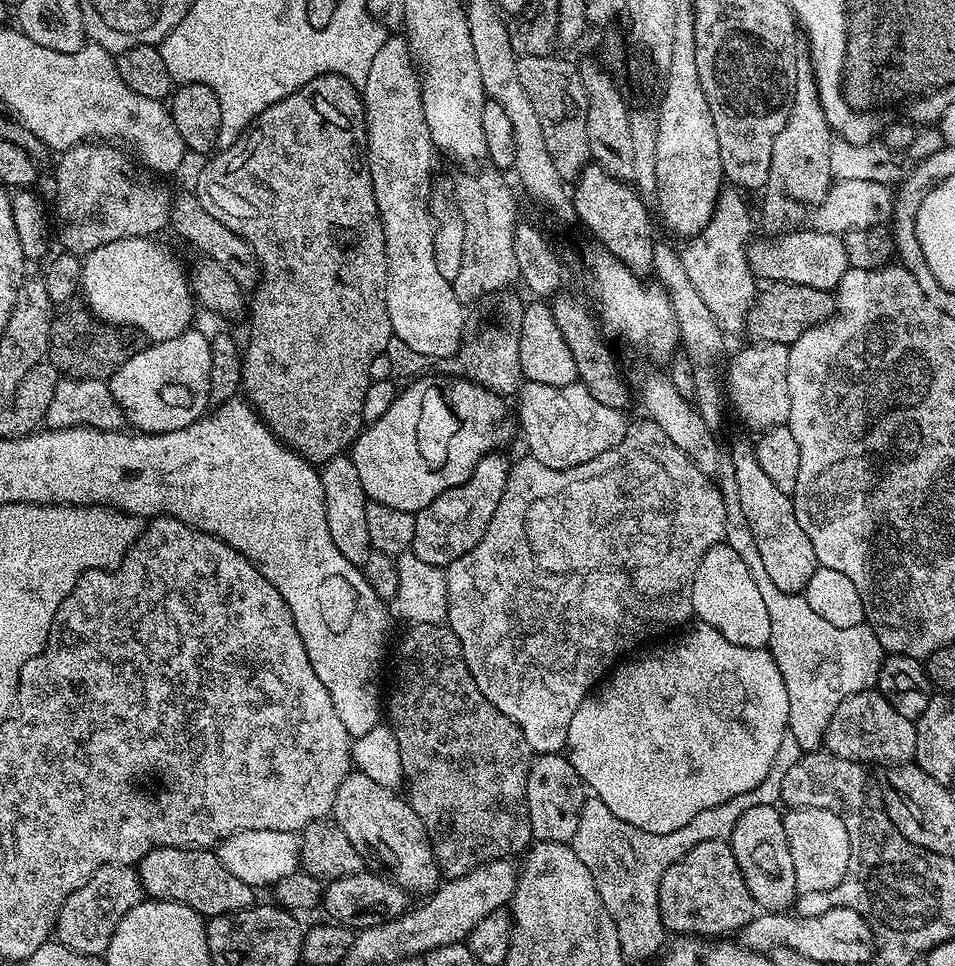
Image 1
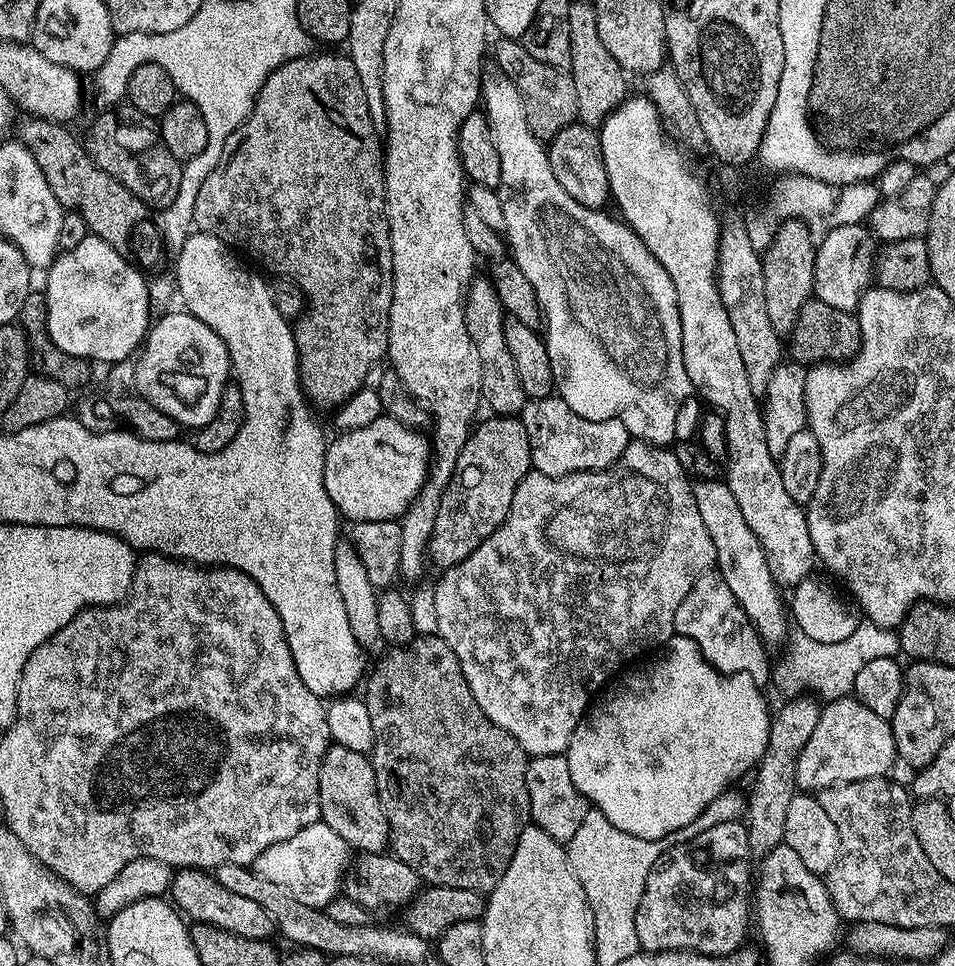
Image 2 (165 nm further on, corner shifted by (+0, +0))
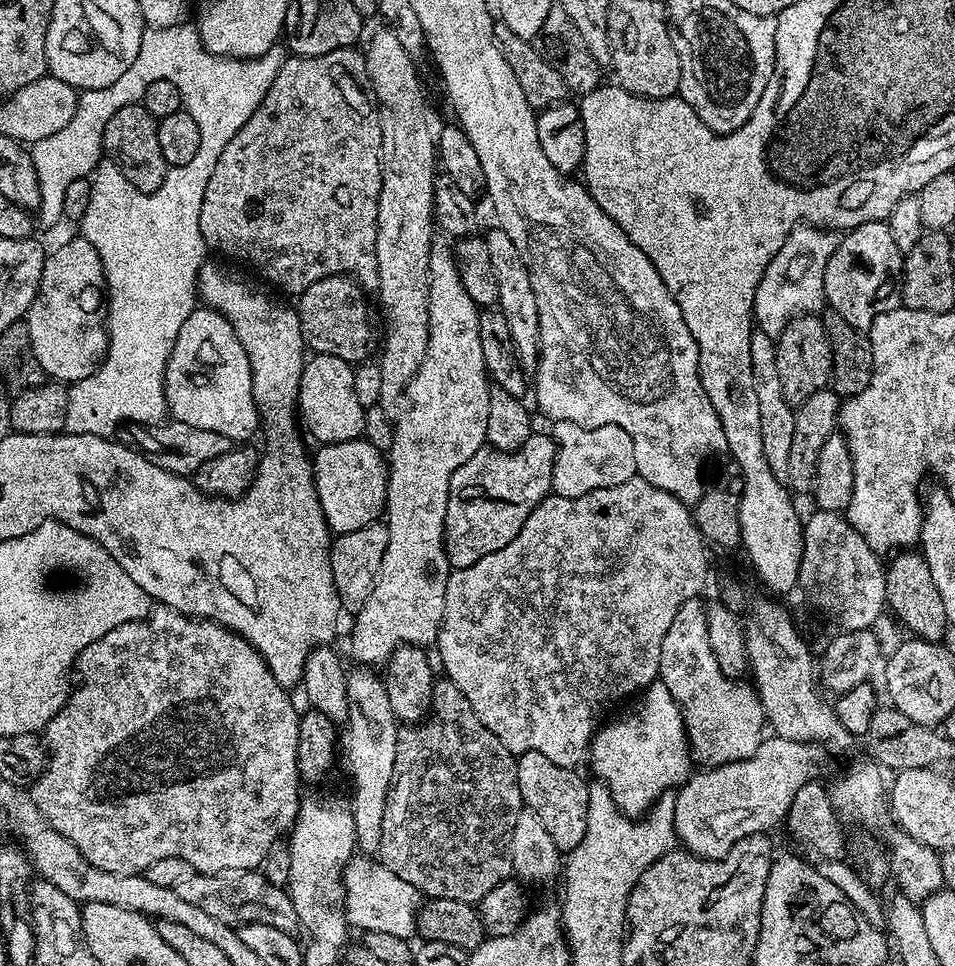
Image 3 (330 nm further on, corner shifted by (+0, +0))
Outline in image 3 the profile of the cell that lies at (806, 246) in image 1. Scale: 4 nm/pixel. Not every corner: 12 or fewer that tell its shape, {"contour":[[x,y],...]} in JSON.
{"contour":[[889,225],[845,231],[826,262],[824,299],[867,330],[897,291]]}

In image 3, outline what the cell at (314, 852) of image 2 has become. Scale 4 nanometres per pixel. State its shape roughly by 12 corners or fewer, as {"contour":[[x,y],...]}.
{"contour":[[379,862],[343,869],[342,911],[408,940],[421,893]]}

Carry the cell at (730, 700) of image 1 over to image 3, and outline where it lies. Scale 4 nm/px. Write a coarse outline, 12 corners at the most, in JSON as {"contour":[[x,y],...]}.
{"contour":[[666,685],[593,736],[590,765],[640,818],[688,779],[690,736]]}

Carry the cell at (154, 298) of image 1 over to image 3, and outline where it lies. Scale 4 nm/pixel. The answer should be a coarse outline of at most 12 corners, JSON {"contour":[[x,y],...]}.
{"contour":[[83,238],[46,256],[26,313],[45,377],[108,352],[106,285]]}

